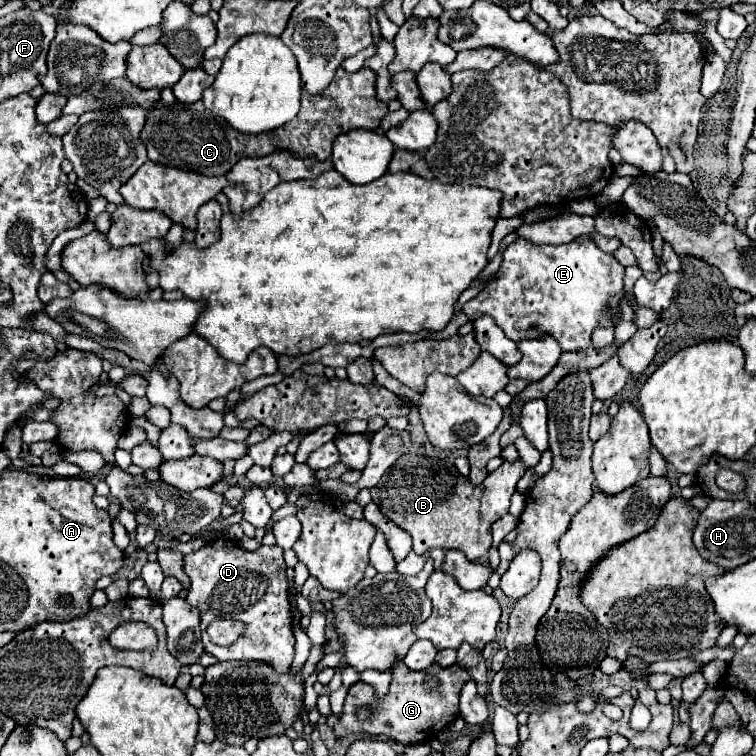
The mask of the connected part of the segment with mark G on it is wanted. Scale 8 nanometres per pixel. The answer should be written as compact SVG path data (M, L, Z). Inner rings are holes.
M405 662L395 664L393 668L393 678L389 684L389 692L383 698L377 698L375 690L371 684L365 682L357 682L349 688L347 698L345 698L345 710L343 716L339 718L339 722L333 726L335 738L345 738L349 734L357 734L357 736L387 736L393 738L397 742L403 744L419 744L419 742L429 742L433 738L437 738L437 734L447 728L457 716L459 716L459 690L463 686L463 682L467 682L469 676L467 672L459 666L453 664L449 668L443 668L439 664L431 664L427 670L411 670L405 666ZM427 674L435 674L441 680L441 692L425 692L423 690L423 680ZM359 706L371 706L377 710L377 716L373 716L371 720L361 722L355 714L355 710Z

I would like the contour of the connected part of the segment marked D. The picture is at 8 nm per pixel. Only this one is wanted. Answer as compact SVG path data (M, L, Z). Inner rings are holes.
M217 538L207 542L197 552L183 558L183 570L191 578L191 588L185 596L201 612L201 632L205 652L217 660L265 660L279 672L287 672L293 662L295 636L291 626L291 604L289 604L289 582L285 576L287 564L283 560L283 548L259 546L247 552L239 542L231 538ZM217 618L241 620L247 624L247 634L235 640L231 646L217 646L207 636L209 622Z

